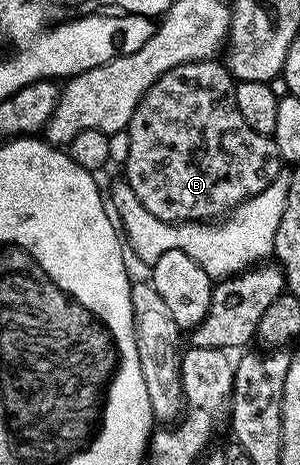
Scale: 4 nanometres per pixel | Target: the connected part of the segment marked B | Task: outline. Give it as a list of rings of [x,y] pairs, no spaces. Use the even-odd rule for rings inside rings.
[[[216,59],[190,61],[162,73],[142,97],[134,117],[128,122],[130,157],[126,164],[126,181],[134,189],[138,201],[163,223],[212,221],[223,217],[250,197],[262,193],[282,169],[275,139],[254,133],[242,118],[236,100],[237,80],[227,66]]]

